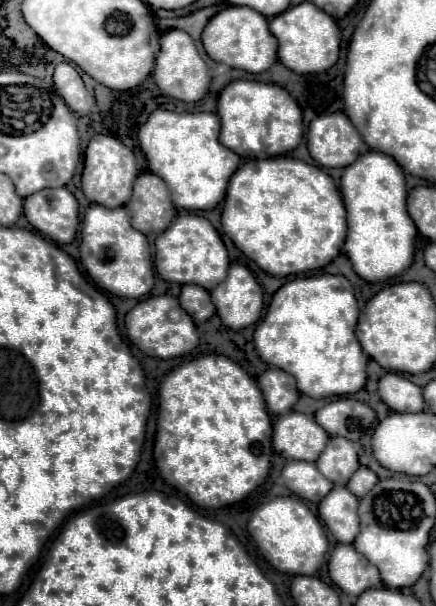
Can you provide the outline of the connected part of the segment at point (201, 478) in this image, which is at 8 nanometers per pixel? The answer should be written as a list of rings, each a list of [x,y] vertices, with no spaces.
[[[221,354],[193,358],[166,374],[158,390],[157,440],[153,456],[159,474],[201,508],[225,508],[259,488],[271,466],[271,418],[255,380]]]

